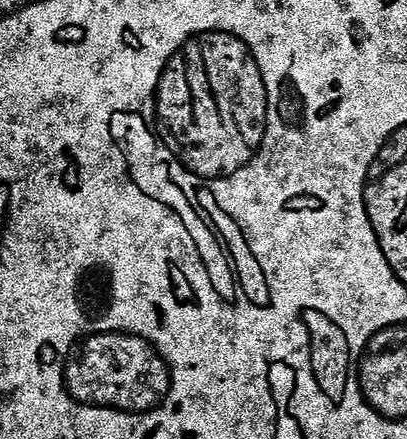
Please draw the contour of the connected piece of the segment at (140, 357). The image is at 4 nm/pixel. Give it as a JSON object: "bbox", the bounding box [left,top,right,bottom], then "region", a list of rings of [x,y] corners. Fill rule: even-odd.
{"bbox":[60,324,174,420],"region":[[[122,324],[73,340],[60,367],[62,394],[75,407],[85,407],[92,414],[110,410],[127,420],[135,416],[145,420],[146,415],[164,408],[174,386],[174,368],[159,346]]]}

